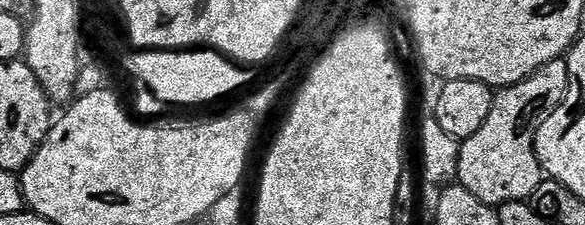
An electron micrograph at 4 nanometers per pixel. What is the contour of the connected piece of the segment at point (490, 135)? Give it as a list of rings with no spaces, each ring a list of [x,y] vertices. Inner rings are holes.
[[[560,59],[553,63],[545,63],[529,79],[525,79],[516,85],[510,85],[507,89],[498,90],[495,94],[493,111],[489,111],[489,119],[481,126],[481,131],[473,135],[468,141],[462,142],[459,147],[459,173],[458,184],[464,185],[481,203],[498,207],[514,201],[527,201],[537,191],[537,187],[545,179],[543,169],[539,166],[539,160],[535,154],[535,131],[541,123],[545,123],[547,116],[554,111],[565,99],[567,84],[569,83],[569,71],[566,60]]]

